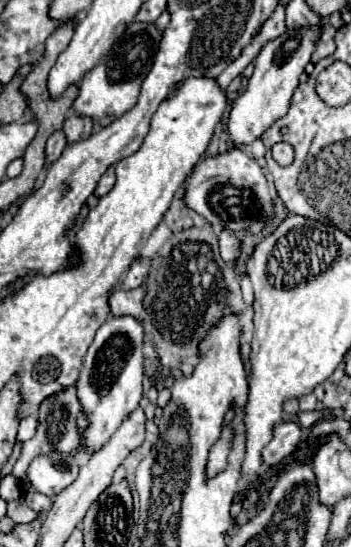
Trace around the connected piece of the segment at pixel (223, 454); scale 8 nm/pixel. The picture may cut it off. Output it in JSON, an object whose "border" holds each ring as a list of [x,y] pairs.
{"border":[[[233,412],[227,414],[225,420],[225,428],[223,428],[223,436],[219,438],[219,442],[211,448],[209,452],[209,464],[207,464],[207,474],[215,476],[219,470],[225,468],[227,464],[227,454],[229,454],[229,442],[231,442],[231,430],[229,430],[229,420],[231,420]]]}

